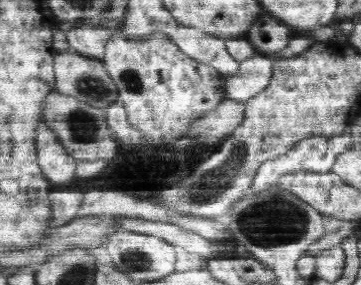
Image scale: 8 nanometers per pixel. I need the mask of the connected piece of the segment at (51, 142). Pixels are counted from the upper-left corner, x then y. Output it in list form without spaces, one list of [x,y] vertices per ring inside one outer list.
[[[37,115],[37,125],[35,125],[35,153],[39,157],[39,167],[41,174],[51,184],[63,185],[69,181],[77,181],[76,167],[78,161],[67,153],[65,146],[58,140],[58,133],[50,128],[46,117]]]

